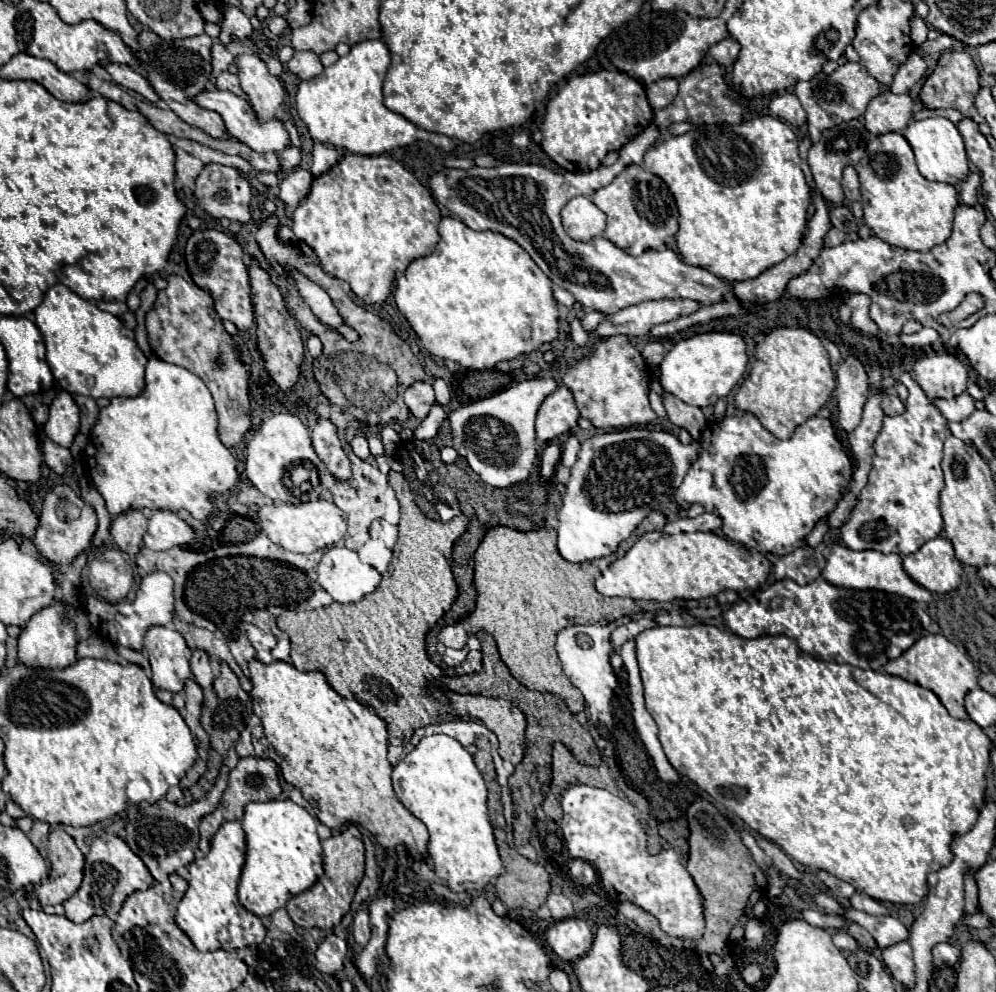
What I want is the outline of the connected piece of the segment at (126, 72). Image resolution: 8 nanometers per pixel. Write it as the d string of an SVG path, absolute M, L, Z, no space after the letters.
M108 62L104 64L104 70L112 76L112 80L118 84L118 86L124 86L124 88L130 88L138 94L142 94L144 98L148 98L150 102L158 102L158 94L152 90L152 86L148 84L146 78L142 78L138 72L134 72L130 66L126 64L116 64L116 62Z

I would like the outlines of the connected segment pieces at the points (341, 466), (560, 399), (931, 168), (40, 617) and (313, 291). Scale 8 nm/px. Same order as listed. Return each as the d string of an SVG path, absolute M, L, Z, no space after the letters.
M316 420L312 426L312 444L320 460L326 464L330 474L336 480L350 480L350 460L342 450L342 444L336 434L336 426L330 420Z
M562 384L542 402L538 410L536 436L540 442L550 442L560 434L570 432L578 424L578 418L580 414L574 404L572 390Z
M932 116L932 118L924 118L918 122L910 122L904 128L904 138L910 142L914 154L916 154L916 164L920 174L926 180L936 180L936 182L946 182L946 184L958 184L960 180L964 180L970 172L968 166L968 156L966 156L966 148L964 148L964 140L958 132L958 128L942 116Z
M56 602L52 606L42 608L38 614L34 614L30 618L30 622L22 628L22 632L18 636L18 648L16 648L18 662L22 662L26 666L34 666L34 668L62 670L78 660L76 644L78 644L76 628L64 620L64 604Z
M284 268L284 270L294 276L296 286L298 286L302 298L306 300L306 304L312 308L312 312L314 312L324 324L328 324L330 328L338 330L338 332L340 332L346 340L350 340L350 342L358 340L358 334L356 334L350 326L346 326L346 324L342 322L342 318L340 318L338 310L334 308L330 296L326 294L326 290L322 290L318 284L310 282L308 278L304 278L300 272L296 272L296 270L292 270L292 268Z

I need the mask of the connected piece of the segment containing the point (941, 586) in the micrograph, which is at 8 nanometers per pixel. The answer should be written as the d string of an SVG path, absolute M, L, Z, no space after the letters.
M932 538L928 540L918 552L908 554L902 558L904 560L904 570L908 572L908 576L918 582L920 586L924 586L926 590L934 592L934 594L944 594L954 590L960 584L960 576L962 576L962 564L956 560L954 556L954 548L950 544L948 538Z

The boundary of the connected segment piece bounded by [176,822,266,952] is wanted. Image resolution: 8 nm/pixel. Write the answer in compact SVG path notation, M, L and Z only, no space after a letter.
M224 822L212 838L212 848L202 860L190 864L190 888L176 910L176 924L194 942L198 950L232 950L256 946L264 940L266 928L260 918L238 902L238 880L246 860L244 830L238 822Z

